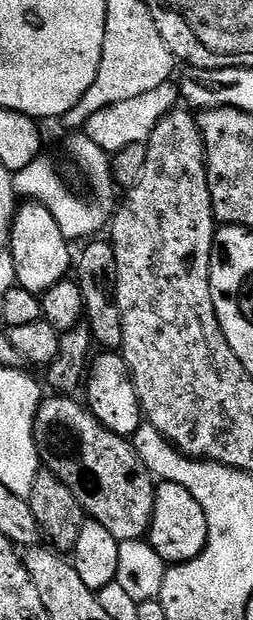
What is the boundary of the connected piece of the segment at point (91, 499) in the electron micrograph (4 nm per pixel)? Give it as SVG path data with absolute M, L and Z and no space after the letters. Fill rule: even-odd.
M48 395L43 398L36 412L34 435L36 450L40 456L41 466L47 472L58 475L66 487L70 487L70 495L78 499L85 514L91 520L102 523L114 539L121 541L141 540L151 530L154 503L156 502L157 482L152 472L144 466L142 459L136 454L136 446L127 437L114 435L96 418L87 404L72 401L68 395Z

